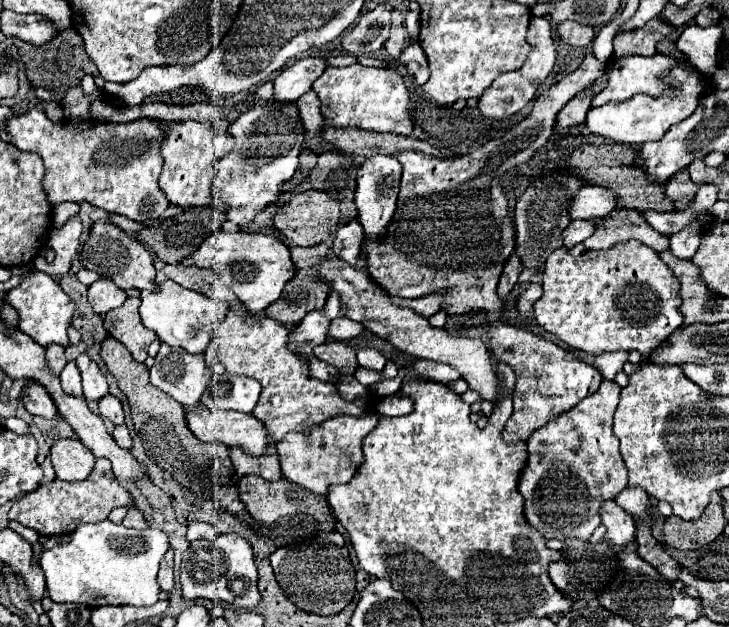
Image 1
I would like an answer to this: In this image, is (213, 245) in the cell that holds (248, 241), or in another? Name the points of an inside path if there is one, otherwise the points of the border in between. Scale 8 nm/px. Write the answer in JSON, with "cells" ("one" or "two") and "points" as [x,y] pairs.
{"cells":"one","points":[[230,243]]}

